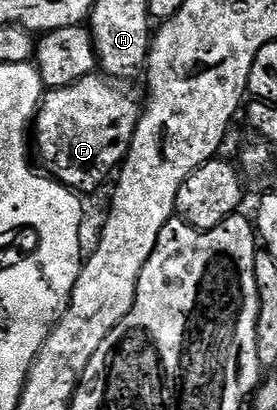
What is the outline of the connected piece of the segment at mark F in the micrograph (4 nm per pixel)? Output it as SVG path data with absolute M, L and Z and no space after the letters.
M99 73L86 76L82 80L78 80L74 84L70 84L66 88L58 88L57 90L48 90L45 93L39 110L36 112L36 120L34 123L34 154L40 157L40 162L45 166L43 169L47 171L51 177L55 178L57 182L64 186L70 186L73 190L79 192L81 195L87 196L92 194L104 181L108 178L108 173L115 171L117 167L123 163L124 159L128 157L128 149L132 146L132 137L136 131L136 123L142 113L141 107L136 107L136 102L124 90L119 90L115 81L109 80L107 77L101 76Z

